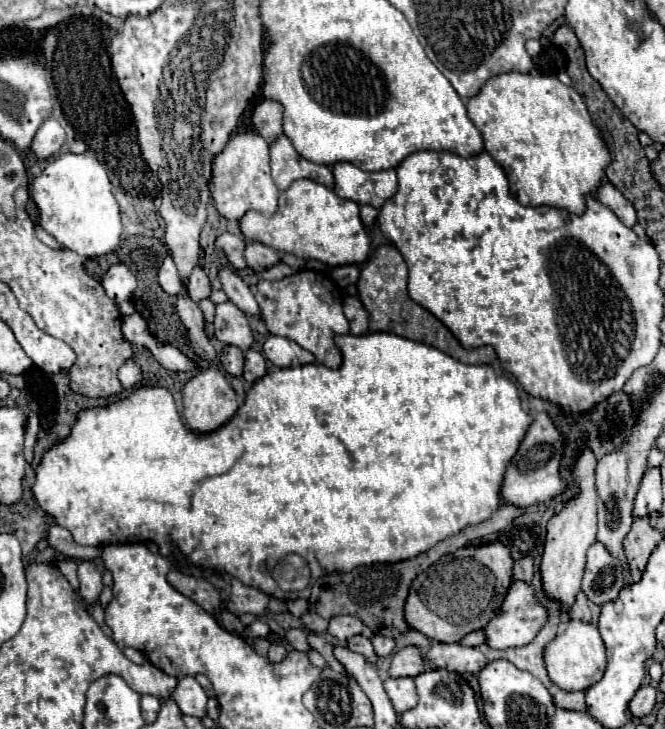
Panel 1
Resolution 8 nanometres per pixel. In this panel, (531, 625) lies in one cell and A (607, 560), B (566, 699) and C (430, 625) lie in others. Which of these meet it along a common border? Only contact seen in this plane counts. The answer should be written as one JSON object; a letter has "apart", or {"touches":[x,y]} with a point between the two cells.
{"A":"apart","B":"apart","C":{"touches":[502,604]}}

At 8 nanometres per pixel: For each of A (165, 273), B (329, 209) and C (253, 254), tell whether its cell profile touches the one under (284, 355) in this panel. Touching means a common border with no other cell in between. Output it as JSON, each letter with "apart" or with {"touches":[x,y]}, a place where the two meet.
{"A":"apart","B":"apart","C":"apart"}

